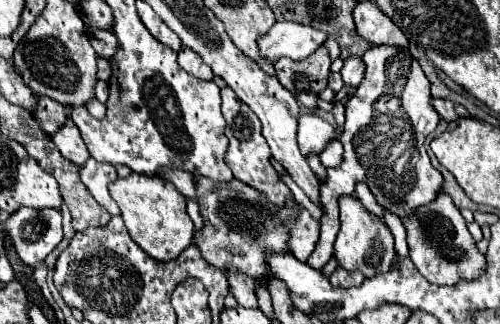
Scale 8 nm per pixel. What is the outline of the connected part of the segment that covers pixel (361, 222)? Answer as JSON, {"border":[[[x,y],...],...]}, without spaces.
{"border":[[[342,195],[338,199],[338,205],[340,205],[340,233],[334,243],[334,257],[338,257],[340,267],[348,271],[360,271],[364,277],[374,277],[390,269],[396,257],[394,235],[390,227],[380,217],[366,211],[356,195]]]}

